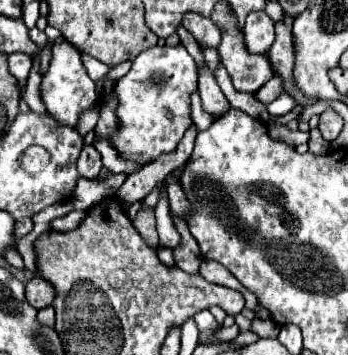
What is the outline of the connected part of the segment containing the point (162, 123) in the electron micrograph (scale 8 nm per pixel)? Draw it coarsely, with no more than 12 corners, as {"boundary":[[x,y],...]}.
{"boundary":[[183,45],[137,55],[115,85],[109,143],[139,167],[173,153],[197,65]]}

